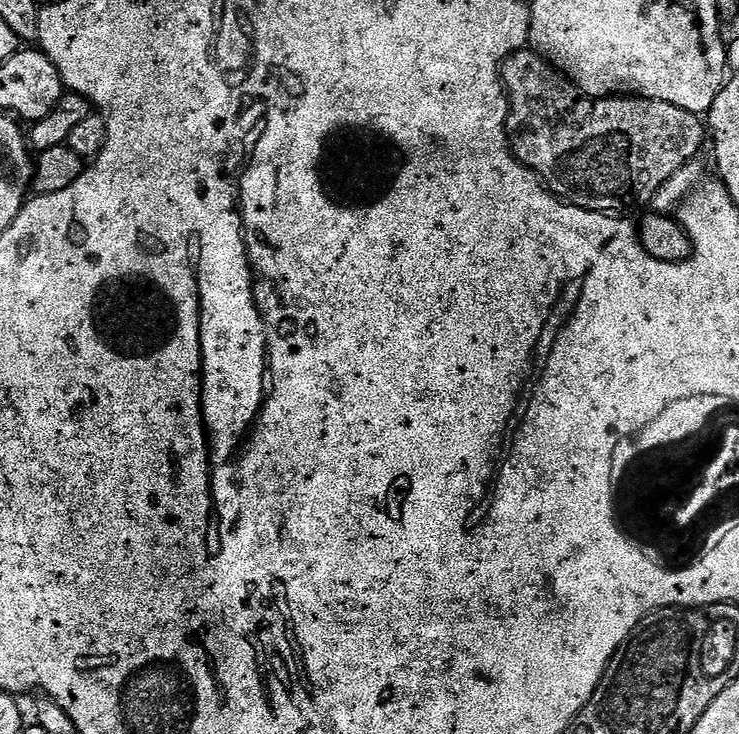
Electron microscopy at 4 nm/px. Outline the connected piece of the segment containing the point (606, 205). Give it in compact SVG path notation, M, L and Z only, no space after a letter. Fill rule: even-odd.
M521 50L508 57L502 65L502 75L504 77L504 90L508 98L508 139L512 145L512 153L518 157L522 163L535 172L541 180L548 186L548 191L553 192L560 199L568 203L585 208L591 212L607 212L609 214L623 213L623 208L640 208L643 204L648 204L660 192L663 184L668 184L696 155L700 152L704 140L706 144L706 124L697 113L690 110L682 110L682 106L670 106L670 102L661 100L641 100L639 98L625 98L617 94L607 98L597 98L586 96L567 76L556 71L539 52L535 50Z

